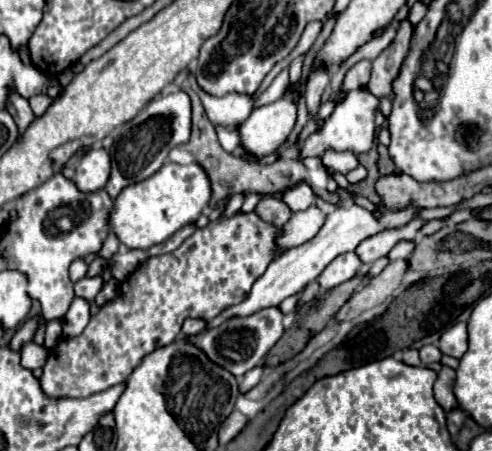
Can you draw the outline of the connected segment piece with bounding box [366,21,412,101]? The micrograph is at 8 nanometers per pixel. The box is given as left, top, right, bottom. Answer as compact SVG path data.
M410 21L398 23L396 39L372 61L372 75L366 89L376 97L386 97L392 101L392 81L400 75L400 67L408 55L412 37Z

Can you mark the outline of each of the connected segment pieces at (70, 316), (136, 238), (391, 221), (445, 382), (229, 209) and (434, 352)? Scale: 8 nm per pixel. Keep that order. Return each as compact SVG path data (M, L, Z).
M76 297L62 321L64 321L64 337L66 339L80 335L90 321L90 303L86 299Z
M164 163L152 177L126 187L114 201L110 227L130 249L148 249L170 239L184 225L194 223L212 197L210 179L200 163Z
M338 205L328 215L328 219L324 221L322 229L316 233L314 239L306 241L300 247L288 249L280 257L276 257L276 261L272 261L272 265L268 265L268 269L264 271L264 275L260 275L254 281L248 297L244 301L240 301L240 305L232 305L232 307L224 309L224 313L220 313L220 317L214 317L212 321L206 321L206 331L212 329L212 327L222 325L224 321L228 321L232 317L248 317L252 313L258 313L260 309L280 305L286 297L296 295L308 283L312 283L326 269L326 265L330 261L334 261L338 255L354 251L364 239L368 239L368 237L372 237L376 233L382 233L386 229L400 229L400 227L408 225L412 219L418 219L420 211L422 209L416 207L416 205L406 205L404 209L388 209L384 205L378 205L378 215L374 215L368 209L358 207L358 205Z
M442 367L438 373L438 381L434 385L434 397L444 411L450 411L458 405L454 397L454 379L456 379L456 371L450 367Z
M234 195L234 197L228 201L226 209L222 211L222 217L232 217L232 215L236 215L236 213L240 211L240 207L242 207L244 197L246 197L246 195Z
M426 345L426 347L420 349L420 361L422 361L422 365L428 365L432 361L440 361L440 357L442 357L442 353L434 345Z

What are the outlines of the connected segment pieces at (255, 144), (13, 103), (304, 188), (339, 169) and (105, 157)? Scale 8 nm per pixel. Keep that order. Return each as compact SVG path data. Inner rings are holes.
M298 85L294 93L286 91L286 97L282 97L280 101L254 109L240 127L242 145L256 155L272 153L296 125L296 103Z
M12 95L10 99L8 99L8 113L18 121L18 133L22 135L26 129L28 129L28 125L32 125L32 121L36 119L34 117L34 113L32 113L32 109L30 109L30 105L28 105L28 101L26 99L22 99L20 95Z
M298 183L294 189L288 189L288 191L280 193L280 195L276 195L276 197L282 199L294 213L308 209L314 203L312 189L306 183Z
M326 151L322 155L322 165L324 165L324 173L326 177L332 177L334 173L350 173L352 169L356 169L360 165L360 161L356 159L356 155L350 151L338 153L336 151Z
M92 147L78 163L74 183L80 191L92 193L104 189L110 177L110 155L102 147Z

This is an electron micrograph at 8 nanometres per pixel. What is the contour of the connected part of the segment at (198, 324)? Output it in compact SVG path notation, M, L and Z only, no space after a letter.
M188 319L182 325L182 333L184 335L198 335L204 331L204 321L202 319Z

